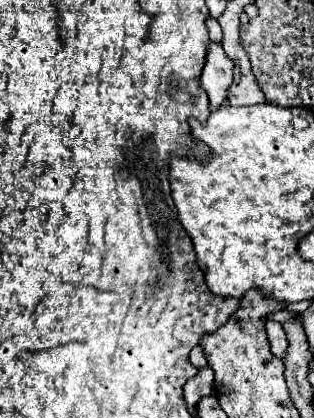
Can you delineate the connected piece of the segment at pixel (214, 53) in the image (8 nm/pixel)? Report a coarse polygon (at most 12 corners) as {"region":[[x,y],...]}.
{"region":[[211,41],[201,85],[219,109],[233,81],[233,63]]}

